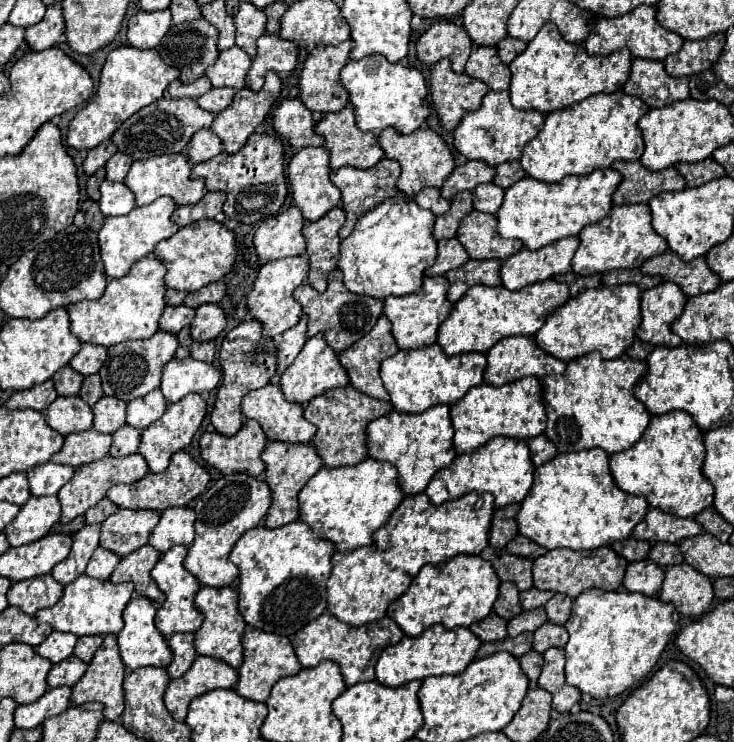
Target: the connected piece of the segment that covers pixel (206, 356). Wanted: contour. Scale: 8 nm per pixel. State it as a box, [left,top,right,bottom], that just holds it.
[191,342,215,364]

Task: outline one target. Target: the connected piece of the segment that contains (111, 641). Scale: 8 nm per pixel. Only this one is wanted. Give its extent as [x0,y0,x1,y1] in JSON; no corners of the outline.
[71,634,125,720]

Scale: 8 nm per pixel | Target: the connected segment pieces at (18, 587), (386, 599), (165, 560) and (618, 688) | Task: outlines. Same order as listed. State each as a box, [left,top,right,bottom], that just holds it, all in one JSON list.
[[7,574,63,616],[327,546,411,626],[153,546,205,636],[565,590,679,698]]

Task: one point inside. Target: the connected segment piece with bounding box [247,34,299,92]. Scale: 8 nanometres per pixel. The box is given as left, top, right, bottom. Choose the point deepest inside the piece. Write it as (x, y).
(273, 53)

